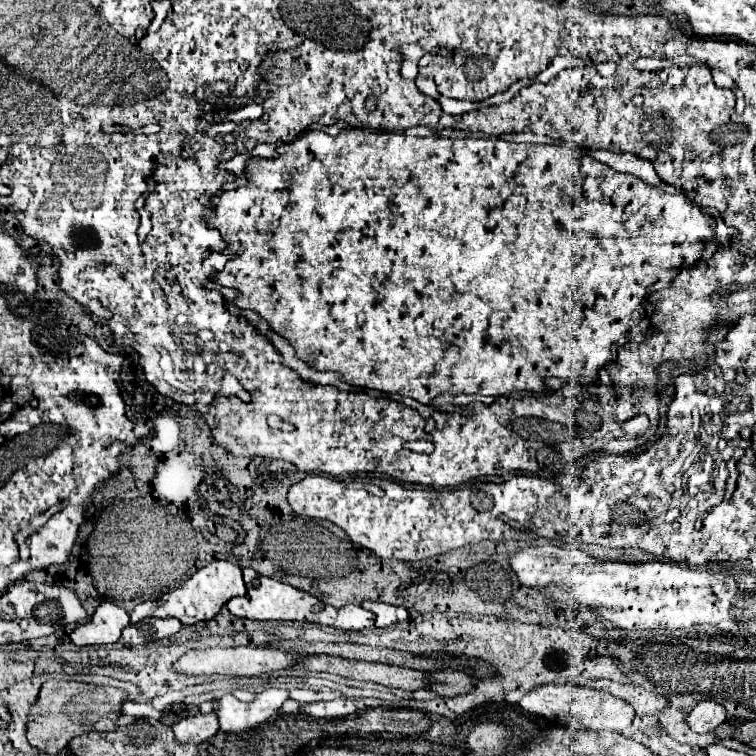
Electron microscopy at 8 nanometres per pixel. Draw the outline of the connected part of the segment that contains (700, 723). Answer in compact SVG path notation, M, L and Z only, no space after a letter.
M704 700L694 706L694 710L688 714L688 724L694 732L714 732L720 724L726 722L726 708L718 702Z

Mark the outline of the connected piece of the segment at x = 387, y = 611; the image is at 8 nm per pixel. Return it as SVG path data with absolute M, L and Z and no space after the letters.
M362 602L362 608L376 614L376 626L378 628L384 628L384 626L390 626L390 624L396 624L396 622L402 622L408 618L406 608L390 606L384 602Z

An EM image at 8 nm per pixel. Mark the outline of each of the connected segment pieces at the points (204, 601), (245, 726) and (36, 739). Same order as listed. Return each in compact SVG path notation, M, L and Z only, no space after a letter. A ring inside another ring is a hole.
M214 560L212 564L200 568L192 578L188 578L176 590L166 592L156 600L148 600L148 602L142 602L142 604L134 606L134 610L130 614L130 622L136 624L142 618L150 618L150 616L156 616L156 618L172 616L172 618L178 618L182 624L196 624L200 620L214 618L230 598L244 596L244 594L246 594L246 588L244 588L244 582L242 582L240 566L236 566L232 562L226 562L226 560Z
M270 688L260 694L252 702L242 702L234 694L222 696L216 704L216 718L220 724L220 732L224 734L244 734L258 724L266 724L280 714L282 704L288 700L288 690Z
M46 680L42 684L38 702L28 716L28 742L48 754L58 754L72 738L82 732L108 732L118 728L122 704L128 700L128 692L114 686L96 686L74 680Z

